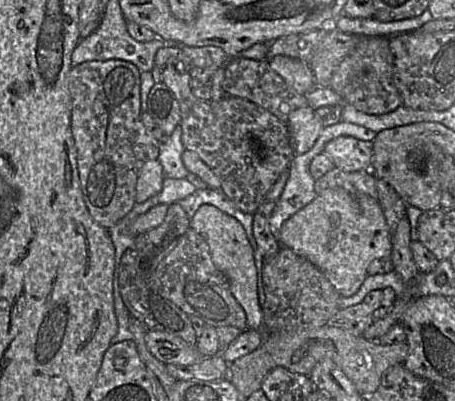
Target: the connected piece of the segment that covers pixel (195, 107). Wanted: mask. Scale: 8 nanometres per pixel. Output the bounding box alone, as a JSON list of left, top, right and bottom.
[152,64,295,215]

